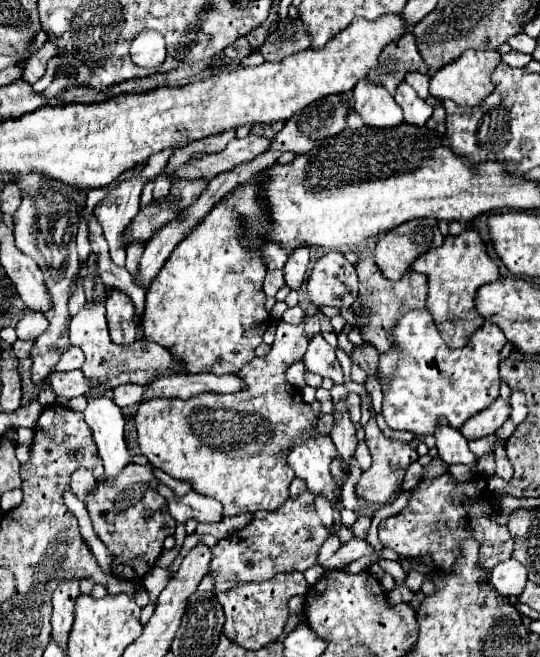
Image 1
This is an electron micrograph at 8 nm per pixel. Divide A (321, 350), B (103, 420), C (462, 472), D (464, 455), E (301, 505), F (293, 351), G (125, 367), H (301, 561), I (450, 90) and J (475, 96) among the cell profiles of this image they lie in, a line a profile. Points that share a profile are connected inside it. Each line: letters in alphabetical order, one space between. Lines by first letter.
A
B
C
D
E H
F
G
I J

